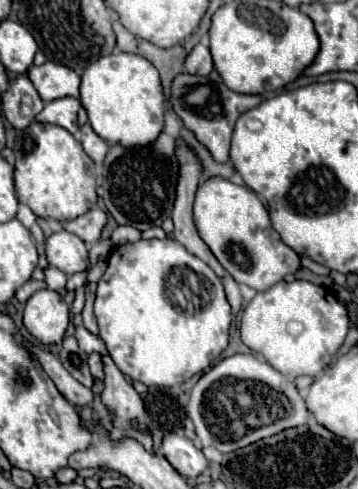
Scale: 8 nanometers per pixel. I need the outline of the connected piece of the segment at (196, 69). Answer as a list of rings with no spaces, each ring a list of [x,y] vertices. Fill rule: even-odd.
[[[198,43],[192,49],[192,53],[186,57],[186,71],[190,75],[210,75],[212,69],[214,69],[214,63],[212,63],[210,49]]]

